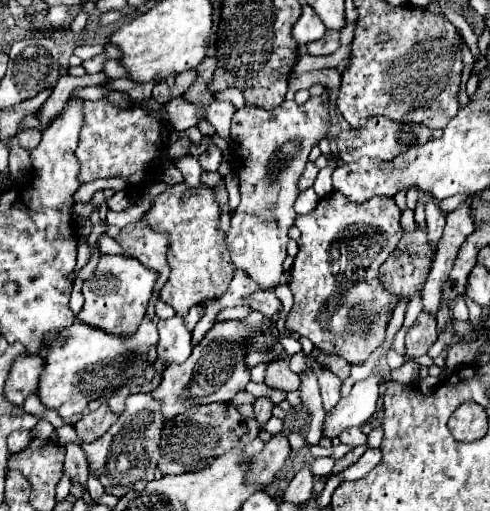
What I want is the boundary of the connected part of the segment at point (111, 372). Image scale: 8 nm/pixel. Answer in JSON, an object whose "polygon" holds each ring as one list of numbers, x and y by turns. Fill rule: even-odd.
{"polygon":[[144,316,138,330,128,336,110,334,100,328,86,326,84,322,74,322,62,332,62,338,64,344,60,346,58,338,46,356,46,368,38,384,38,396,48,408,58,410,62,418,70,418,84,412,90,400,106,398,134,376,142,376,150,366,148,350,158,344,158,330,156,324]]}

